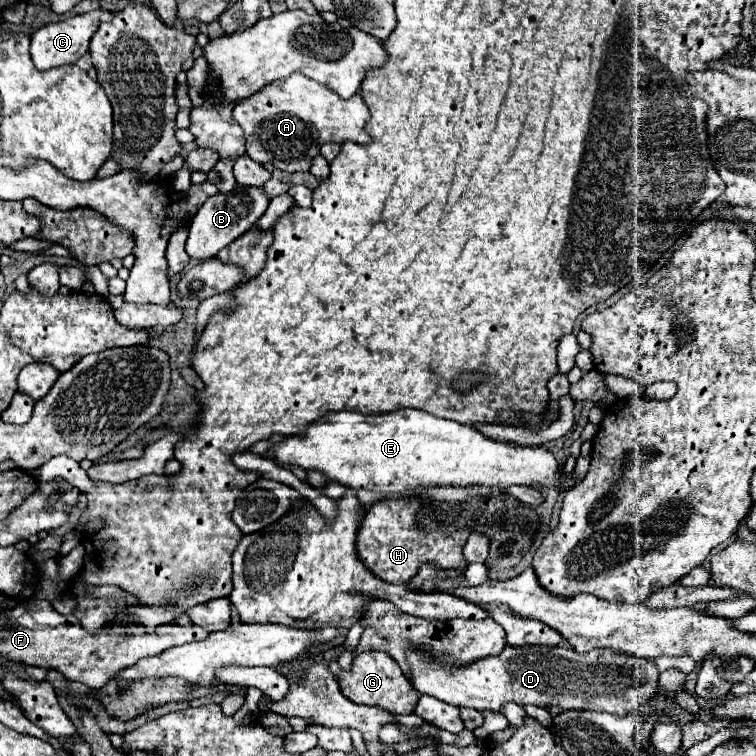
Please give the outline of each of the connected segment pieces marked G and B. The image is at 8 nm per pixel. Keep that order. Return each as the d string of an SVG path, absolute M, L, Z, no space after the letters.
M378 650L358 654L350 670L342 670L336 680L338 680L338 686L342 688L342 694L350 698L354 704L378 706L378 708L390 710L392 714L412 714L420 698L420 694L412 688L408 678L402 674L396 660L390 658L386 652L378 652Z
M236 186L234 192L210 196L204 202L204 206L198 210L194 220L190 222L188 240L186 240L188 256L194 260L206 260L216 256L224 246L236 240L236 236L242 236L258 222L258 218L266 212L268 202L270 200L266 192L262 188L252 188L252 186Z

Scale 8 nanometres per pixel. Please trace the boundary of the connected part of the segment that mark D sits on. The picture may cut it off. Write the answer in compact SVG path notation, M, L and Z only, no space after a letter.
M506 644L502 654L482 658L470 666L452 668L446 666L440 658L434 658L426 652L406 652L406 660L412 664L412 684L420 694L434 696L442 702L474 708L478 712L502 712L506 702L514 702L518 706L534 704L538 708L548 710L552 716L558 716L566 710L594 710L608 712L614 716L626 716L640 710L658 690L658 668L640 656L618 656L618 652L610 652L610 648L590 650L588 654L578 654L572 648L548 648L548 646L522 646L512 648Z

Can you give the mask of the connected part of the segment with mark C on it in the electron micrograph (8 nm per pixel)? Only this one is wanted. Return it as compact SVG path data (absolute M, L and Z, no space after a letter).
M92 10L88 14L74 16L64 22L50 22L50 24L42 26L38 32L32 34L30 56L32 56L34 66L38 70L50 70L50 68L64 66L64 64L76 64L76 60L86 54L88 42L90 42L92 34L98 30L98 26L102 22L110 22L112 18L114 18L114 12L110 12L110 10Z

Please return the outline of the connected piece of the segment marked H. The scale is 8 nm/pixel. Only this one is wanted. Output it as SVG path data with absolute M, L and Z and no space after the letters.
M404 498L404 500L382 500L376 502L370 512L360 522L356 552L362 564L374 572L384 582L406 584L422 564L440 564L442 568L462 568L462 548L470 536L468 530L458 530L454 534L446 532L426 532L416 526L416 512L424 500Z

